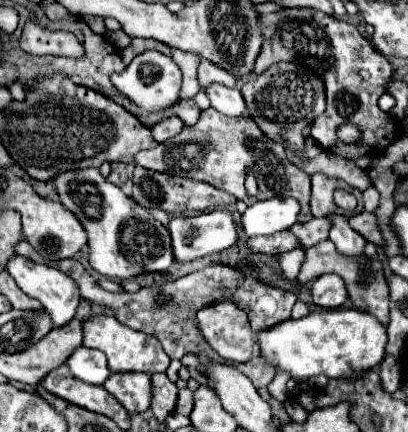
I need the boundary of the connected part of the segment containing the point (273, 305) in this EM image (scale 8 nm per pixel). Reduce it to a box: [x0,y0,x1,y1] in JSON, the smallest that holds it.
[45,259,297,359]

